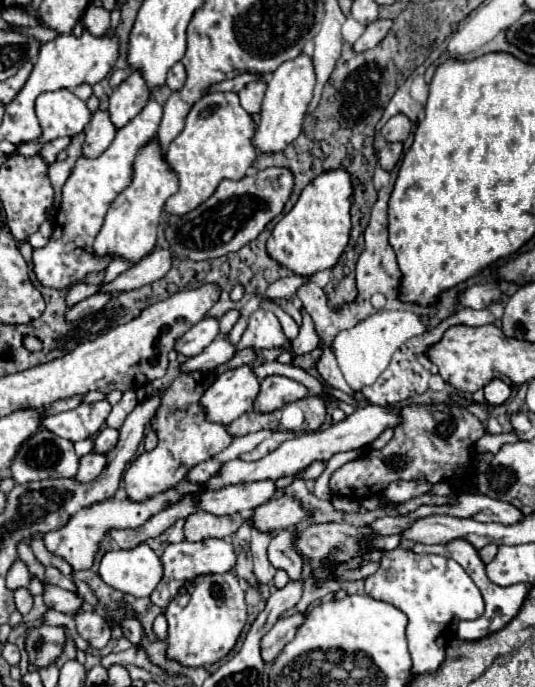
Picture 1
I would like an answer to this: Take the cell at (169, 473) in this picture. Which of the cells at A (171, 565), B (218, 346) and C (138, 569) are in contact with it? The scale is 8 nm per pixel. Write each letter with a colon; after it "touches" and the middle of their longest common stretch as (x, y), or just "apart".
A: apart
B: touches (189, 372)
C: apart

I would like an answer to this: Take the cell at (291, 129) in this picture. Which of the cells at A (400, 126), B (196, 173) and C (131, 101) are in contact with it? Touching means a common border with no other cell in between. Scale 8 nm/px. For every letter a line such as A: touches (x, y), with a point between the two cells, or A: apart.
A: apart
B: touches (252, 138)
C: apart

